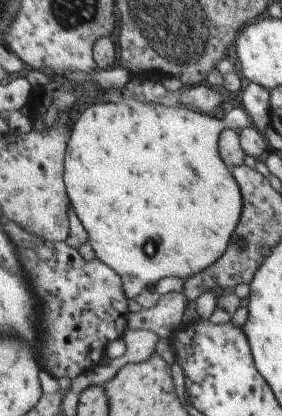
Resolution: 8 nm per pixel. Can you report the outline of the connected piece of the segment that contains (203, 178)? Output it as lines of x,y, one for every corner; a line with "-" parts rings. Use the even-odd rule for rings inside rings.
124,100
122,102
93,102
75,121
75,125
67,144
65,158
65,183
67,193
71,200
72,209
76,211
80,222
86,227
89,234
89,244
91,245
96,258
114,267
122,278
126,279
126,294
128,298
136,298
142,290
152,289
155,284
168,277
178,277
189,279
222,258
223,254
229,249
230,241
233,240
235,230
238,228
242,218
243,194
237,178
233,171
222,158
220,158
219,142
221,134
226,129
249,127
254,125
252,116
248,114
245,107
228,107
223,119
218,119
206,113
198,112
187,105
177,103
148,104
148,102
138,102
138,100

